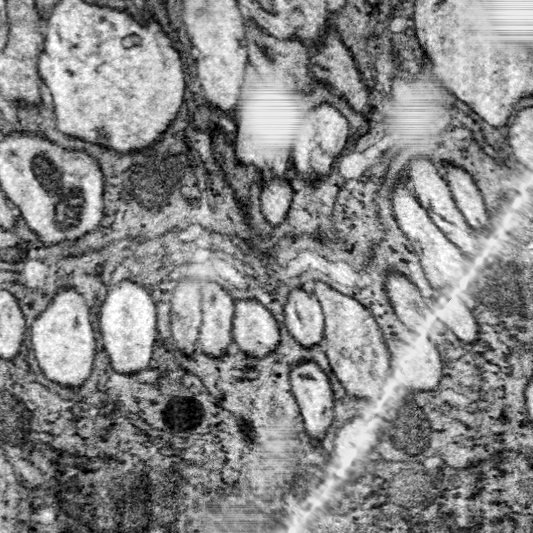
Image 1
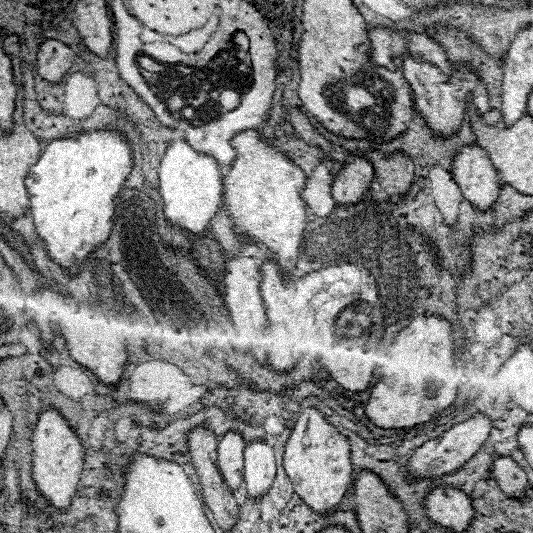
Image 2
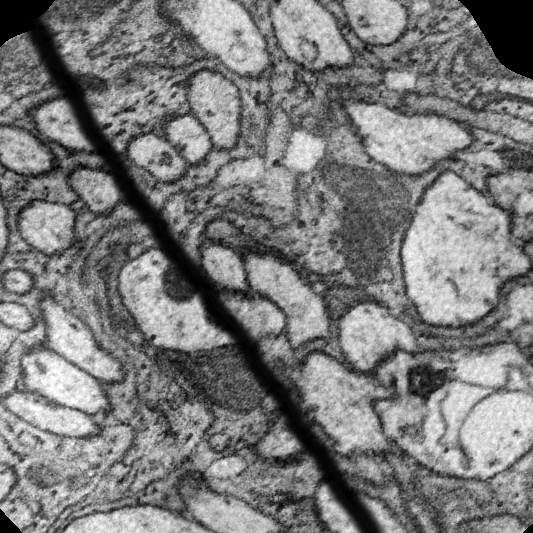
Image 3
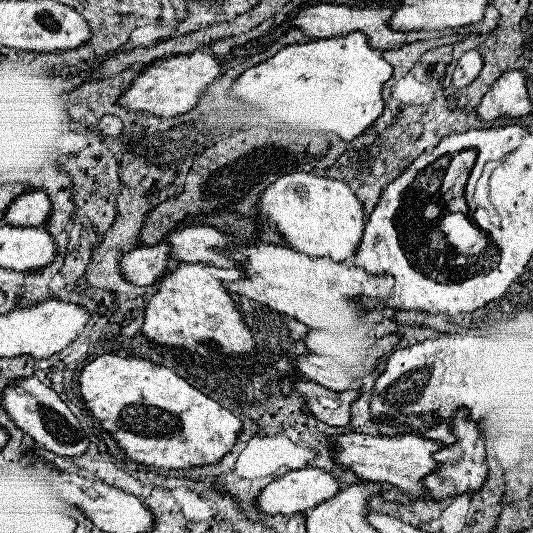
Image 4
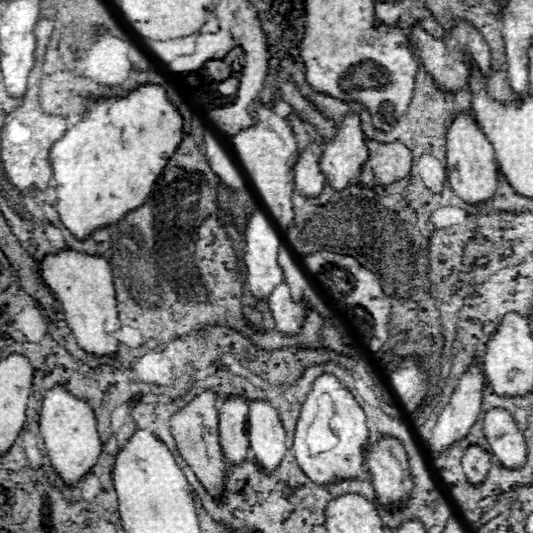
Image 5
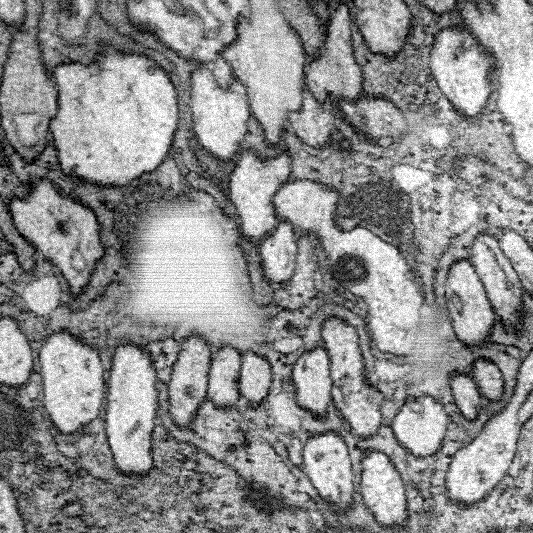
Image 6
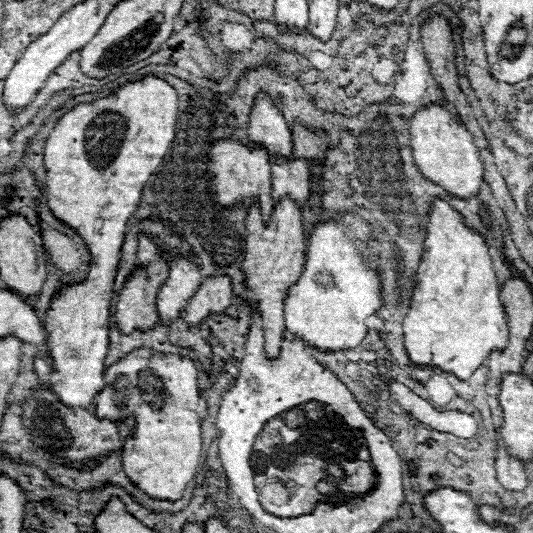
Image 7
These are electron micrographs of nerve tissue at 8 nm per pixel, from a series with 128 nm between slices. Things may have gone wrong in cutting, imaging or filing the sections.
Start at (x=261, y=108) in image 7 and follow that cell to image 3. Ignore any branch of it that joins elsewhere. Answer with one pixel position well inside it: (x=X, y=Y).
(x=222, y=264)

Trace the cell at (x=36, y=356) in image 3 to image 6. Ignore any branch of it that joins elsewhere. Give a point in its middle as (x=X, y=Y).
(x=495, y=270)

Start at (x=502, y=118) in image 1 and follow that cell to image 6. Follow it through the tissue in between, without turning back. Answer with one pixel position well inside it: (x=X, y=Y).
(x=461, y=71)

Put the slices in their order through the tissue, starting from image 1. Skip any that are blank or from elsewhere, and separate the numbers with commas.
1, 6, 3, 5, 2, 4, 7

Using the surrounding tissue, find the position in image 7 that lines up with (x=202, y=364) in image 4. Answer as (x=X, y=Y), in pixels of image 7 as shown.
(x=164, y=198)

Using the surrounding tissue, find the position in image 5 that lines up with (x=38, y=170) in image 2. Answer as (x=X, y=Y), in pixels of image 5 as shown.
(x=57, y=165)

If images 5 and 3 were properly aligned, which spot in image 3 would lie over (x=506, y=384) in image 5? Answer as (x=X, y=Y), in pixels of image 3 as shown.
(x=20, y=342)

